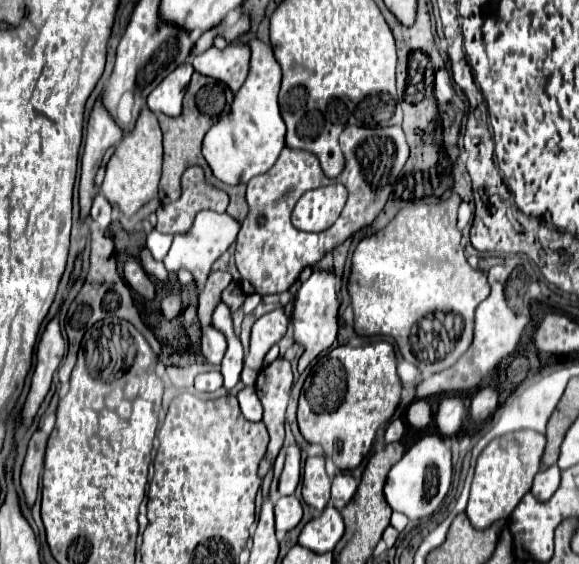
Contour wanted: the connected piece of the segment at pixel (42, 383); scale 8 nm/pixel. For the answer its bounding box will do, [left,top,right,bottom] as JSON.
[22,314,66,426]

